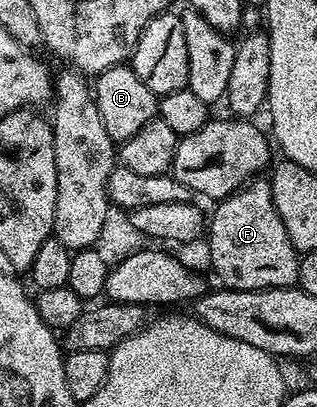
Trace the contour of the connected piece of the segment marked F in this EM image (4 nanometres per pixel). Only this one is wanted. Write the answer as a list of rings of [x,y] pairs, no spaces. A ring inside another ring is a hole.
[[[268,178],[250,179],[244,187],[234,195],[220,200],[217,207],[207,219],[207,240],[209,239],[209,263],[215,274],[221,278],[220,286],[230,291],[258,291],[272,287],[292,287],[297,282],[301,260],[295,245],[291,245],[291,237],[287,237],[287,229],[283,229],[283,221],[275,209],[275,201],[271,197],[271,185]]]

